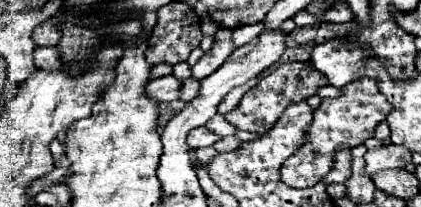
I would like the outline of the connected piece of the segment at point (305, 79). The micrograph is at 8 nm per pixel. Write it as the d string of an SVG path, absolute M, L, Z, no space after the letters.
M310 62L280 64L272 74L264 76L254 88L250 88L242 96L240 104L232 112L226 114L226 120L230 124L234 124L238 130L266 132L274 126L274 122L278 122L278 118L282 116L286 106L290 106L294 102L304 102L306 98L314 96L320 86L328 86L328 82L326 82L326 78L322 78L322 74L318 74L318 70L314 70L314 66L310 66Z

